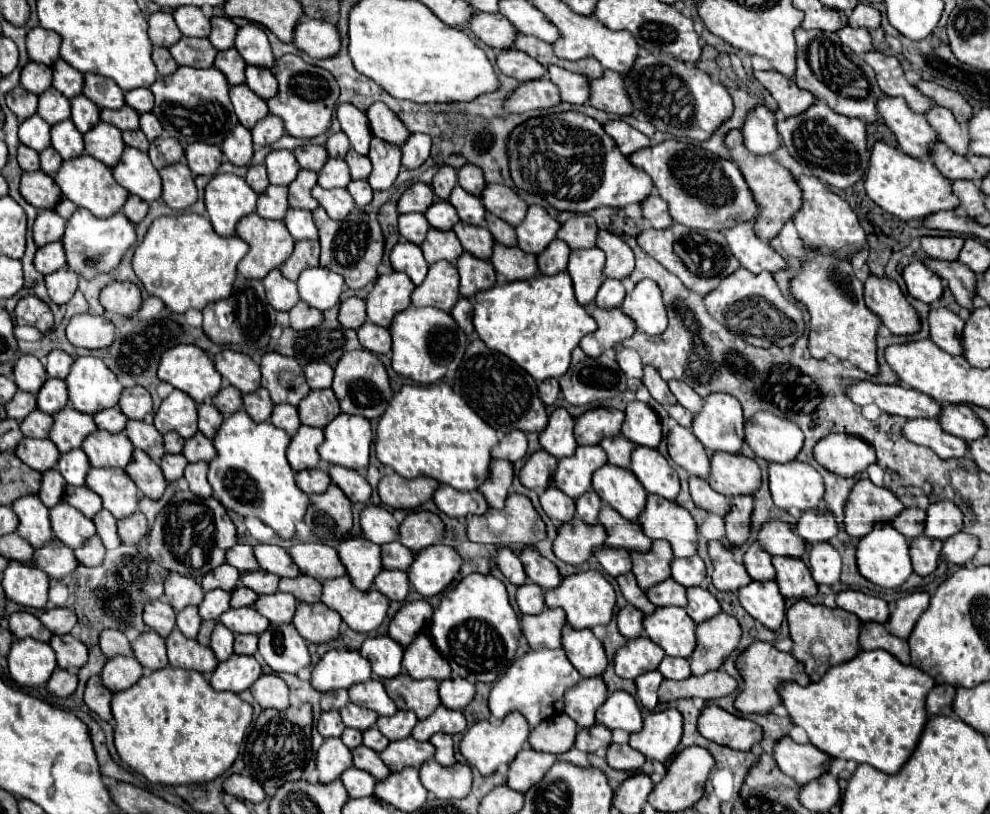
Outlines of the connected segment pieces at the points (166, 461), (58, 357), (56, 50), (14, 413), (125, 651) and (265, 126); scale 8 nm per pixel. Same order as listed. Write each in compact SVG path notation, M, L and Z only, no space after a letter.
M164 454L162 460L160 460L160 468L162 468L162 474L168 482L174 482L178 478L182 478L184 474L184 468L186 468L186 458L182 454Z
M52 350L46 358L46 372L48 376L52 378L66 378L68 372L70 372L70 366L72 366L72 358L64 352L64 350Z
M42 26L32 28L26 34L26 50L30 60L52 66L60 58L60 42L62 38L52 30L46 30Z
M18 390L14 398L6 404L6 414L14 420L24 420L32 410L36 410L36 396L22 390Z
M102 630L100 634L100 650L106 658L114 658L114 656L132 656L132 648L128 638L120 632L120 630Z
M268 114L266 118L262 118L254 128L252 128L252 140L256 146L266 146L276 142L280 136L284 134L284 126L282 120L274 114Z

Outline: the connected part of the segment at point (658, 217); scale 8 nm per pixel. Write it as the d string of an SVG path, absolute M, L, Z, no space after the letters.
M650 196L642 204L642 210L644 210L644 218L652 222L652 228L662 230L662 228L674 224L674 220L670 218L670 212L668 212L668 206L660 196Z

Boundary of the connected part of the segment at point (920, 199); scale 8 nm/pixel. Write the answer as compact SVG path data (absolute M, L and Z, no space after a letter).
M876 142L870 156L868 174L864 178L866 194L884 212L896 216L902 222L922 222L926 216L940 210L956 210L958 198L952 192L952 182L940 174L930 158L916 160L904 154L900 148L892 148L884 142Z

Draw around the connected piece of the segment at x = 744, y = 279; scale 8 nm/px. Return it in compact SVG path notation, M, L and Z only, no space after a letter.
M738 268L728 278L722 278L720 286L704 296L708 312L734 336L740 336L744 342L770 348L770 346L792 346L806 332L802 310L782 296L774 276L770 272L752 274L746 268Z

